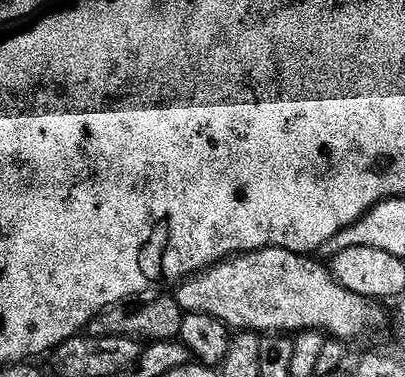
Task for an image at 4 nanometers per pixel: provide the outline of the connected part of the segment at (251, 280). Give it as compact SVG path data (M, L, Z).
M271 247L268 249L255 249L249 253L231 256L225 261L219 261L218 264L210 266L209 269L194 274L193 277L187 277L177 286L176 296L178 298L178 306L186 313L207 313L216 319L220 319L223 323L230 326L234 331L253 331L259 335L297 335L308 329L317 329L323 334L329 335L334 339L347 339L346 337L358 337L361 333L366 333L369 329L374 329L377 325L382 325L386 321L386 313L381 309L377 300L364 297L360 294L345 289L334 277L333 273L328 271L327 266L321 265L318 261L313 261L313 256L303 255L301 253L293 253L291 249L280 249Z

